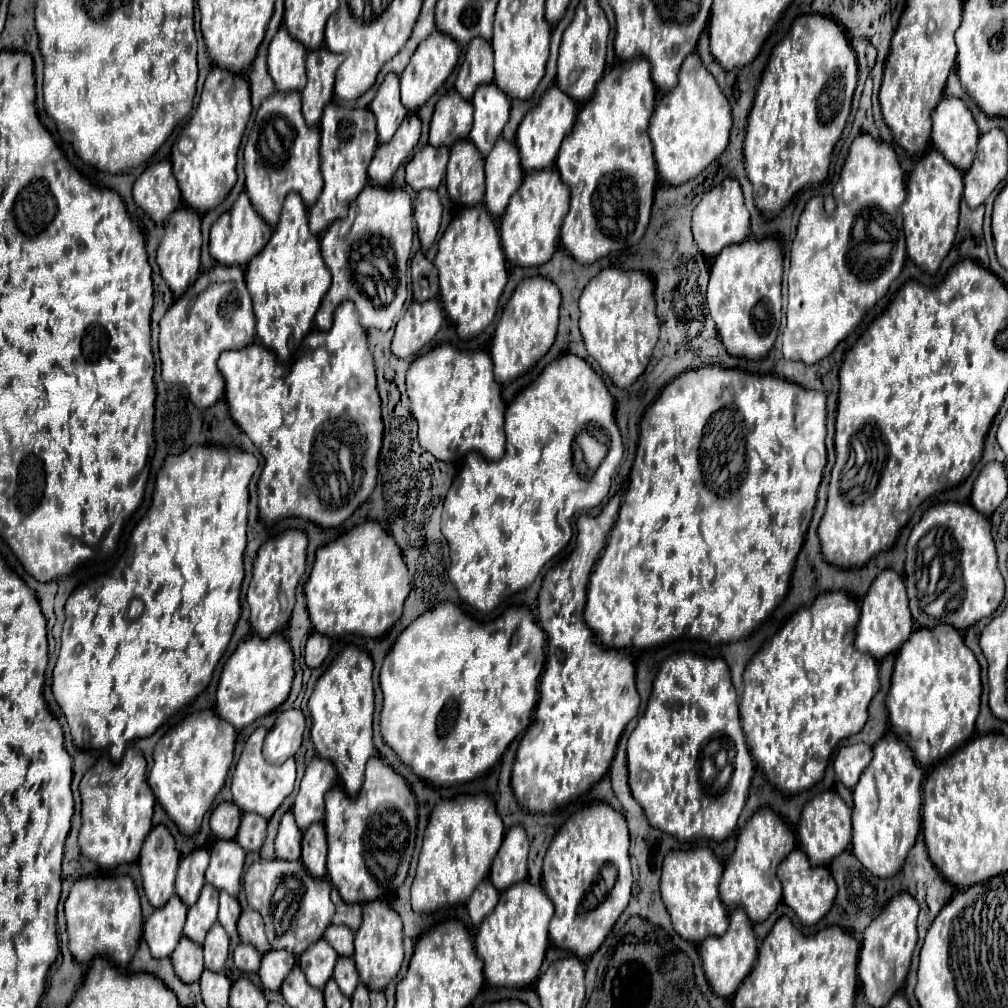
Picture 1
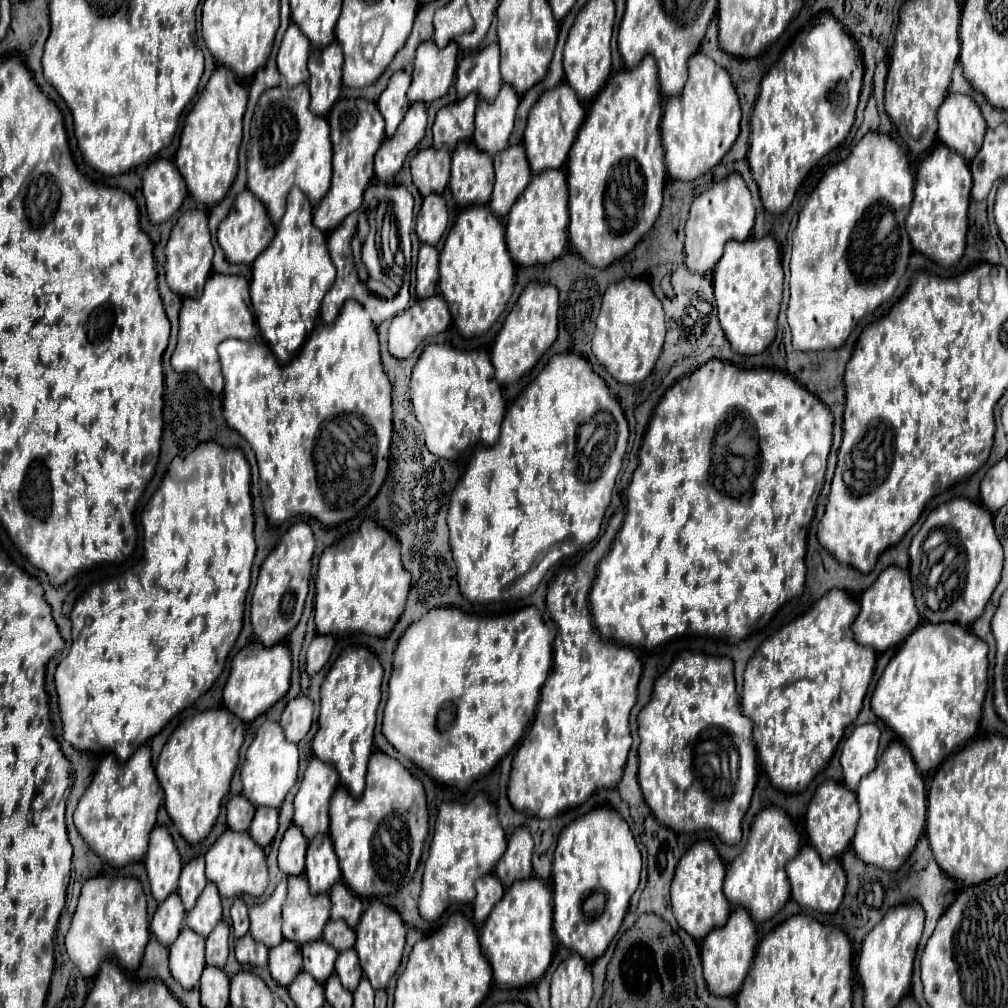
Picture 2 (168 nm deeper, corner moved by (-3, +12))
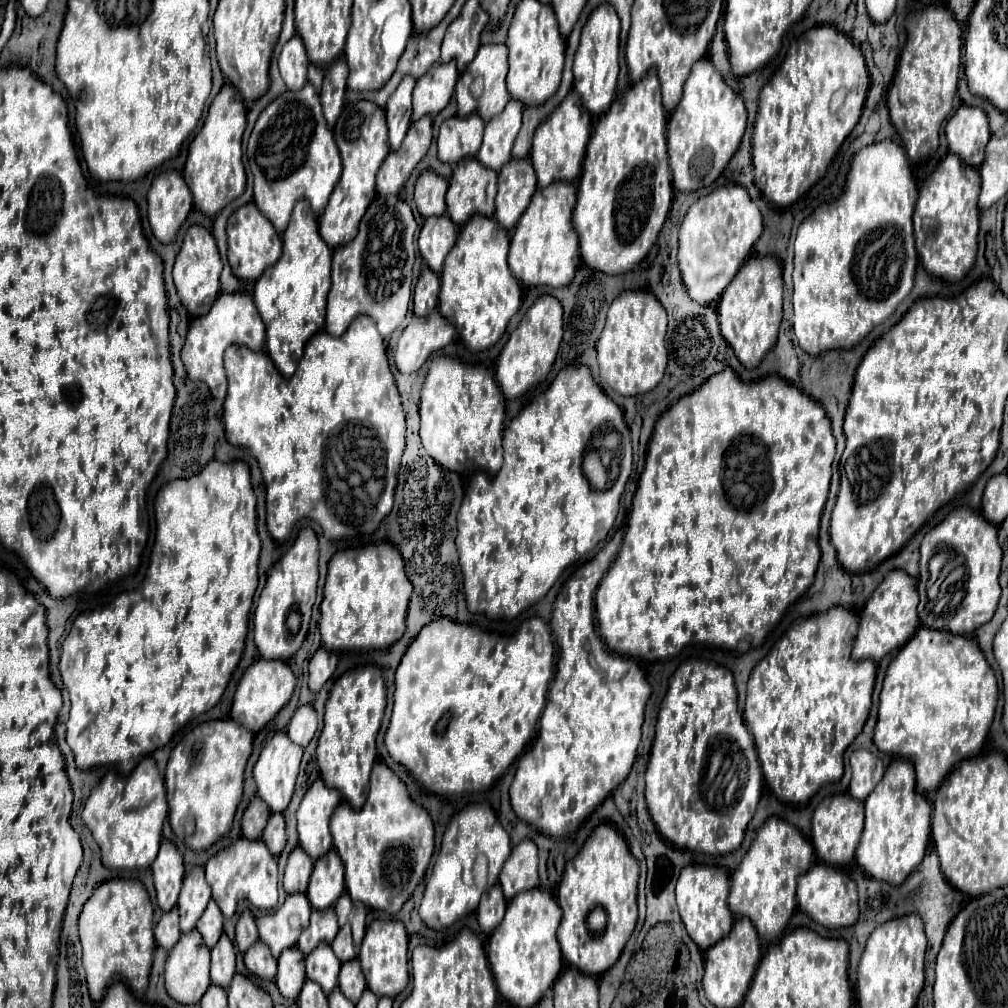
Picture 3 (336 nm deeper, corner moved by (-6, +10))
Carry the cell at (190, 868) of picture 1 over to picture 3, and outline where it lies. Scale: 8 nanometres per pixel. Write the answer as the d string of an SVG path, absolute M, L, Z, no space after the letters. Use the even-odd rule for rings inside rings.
M194 867L182 885L180 897L178 897L178 911L180 911L180 929L182 933L188 933L194 929L198 917L206 909L210 901L210 885L204 879L204 867Z

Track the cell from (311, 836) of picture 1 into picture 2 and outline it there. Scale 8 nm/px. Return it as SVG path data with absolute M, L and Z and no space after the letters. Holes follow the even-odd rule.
M319 835L309 841L305 877L311 893L329 893L331 887L341 879L341 869L329 835Z

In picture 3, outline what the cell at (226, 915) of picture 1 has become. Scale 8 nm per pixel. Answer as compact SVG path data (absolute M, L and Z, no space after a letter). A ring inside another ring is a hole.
M244 911L236 923L238 949L244 953L256 939L258 939L258 931L256 931L256 923L254 923L254 915L250 911Z

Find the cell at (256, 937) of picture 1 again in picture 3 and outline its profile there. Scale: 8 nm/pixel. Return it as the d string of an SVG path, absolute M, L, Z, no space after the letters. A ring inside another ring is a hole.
M288 895L286 901L274 911L256 919L260 941L264 941L272 955L278 957L284 949L294 947L300 931L310 921L310 901L306 895Z

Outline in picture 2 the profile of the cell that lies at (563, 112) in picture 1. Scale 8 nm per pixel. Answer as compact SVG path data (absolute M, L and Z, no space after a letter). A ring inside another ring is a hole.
M565 81L561 85L557 85L555 89L547 91L537 101L537 105L529 113L525 135L523 135L527 159L531 161L531 169L535 175L543 173L547 169L563 169L569 149L571 149L583 121L585 121L585 107L579 103L571 85L567 85Z

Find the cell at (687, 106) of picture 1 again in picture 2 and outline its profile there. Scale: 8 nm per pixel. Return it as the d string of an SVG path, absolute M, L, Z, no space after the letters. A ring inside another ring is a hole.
M695 53L689 61L689 79L683 91L665 101L661 119L665 165L671 179L695 181L713 169L735 143L739 135L739 119L739 101L729 73L707 55Z

